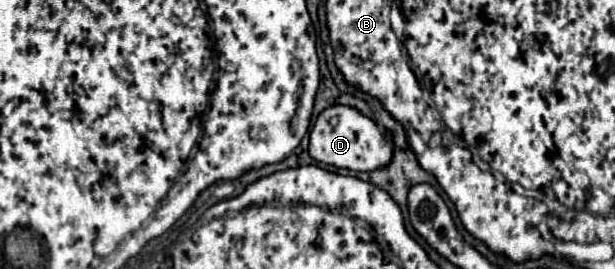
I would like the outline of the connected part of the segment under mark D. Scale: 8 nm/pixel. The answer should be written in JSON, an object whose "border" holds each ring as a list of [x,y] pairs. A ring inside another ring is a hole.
{"border":[[[333,104],[325,108],[311,132],[309,132],[309,154],[317,162],[335,166],[335,168],[347,168],[353,172],[373,172],[387,168],[393,160],[393,136],[389,130],[377,126],[371,118],[361,114],[357,108]]]}

